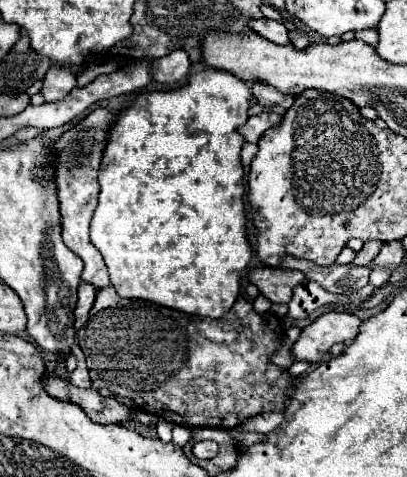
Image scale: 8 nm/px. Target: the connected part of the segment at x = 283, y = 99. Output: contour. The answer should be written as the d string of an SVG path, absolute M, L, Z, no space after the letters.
M253 83L253 85L251 85L251 91L253 91L255 101L257 101L259 105L263 105L263 107L281 105L283 109L289 109L291 103L293 103L291 97L287 97L287 95L283 95L281 91L277 91L275 87L267 87L267 85L263 85L263 83Z

